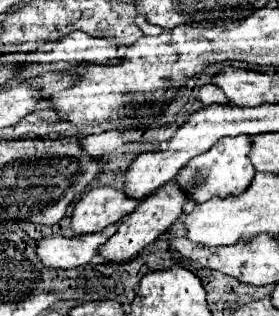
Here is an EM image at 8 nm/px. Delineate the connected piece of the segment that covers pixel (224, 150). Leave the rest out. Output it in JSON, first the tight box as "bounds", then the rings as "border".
{"bounds":[176,135,254,205],"border":[[[238,135],[238,137],[224,137],[216,145],[212,145],[210,151],[202,153],[200,157],[192,157],[184,169],[176,175],[176,183],[186,193],[188,199],[194,199],[196,205],[208,201],[208,197],[228,197],[228,195],[240,195],[254,177],[254,167],[248,159],[248,153],[252,149],[252,137]]]}

